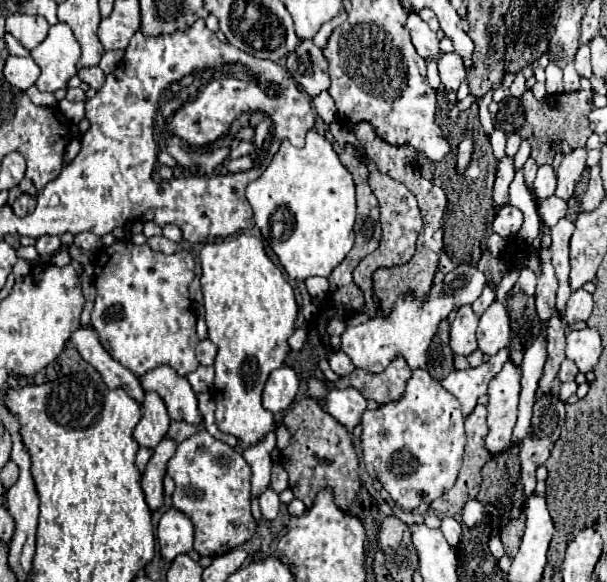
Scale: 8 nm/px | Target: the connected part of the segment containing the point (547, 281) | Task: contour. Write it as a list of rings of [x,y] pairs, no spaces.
[[[545,230],[545,238],[541,242],[541,258],[543,258],[543,268],[537,276],[537,294],[535,294],[535,304],[537,304],[537,314],[541,318],[541,322],[545,322],[553,308],[555,308],[555,292],[557,292],[557,278],[551,266],[551,238],[549,238],[549,230]]]

